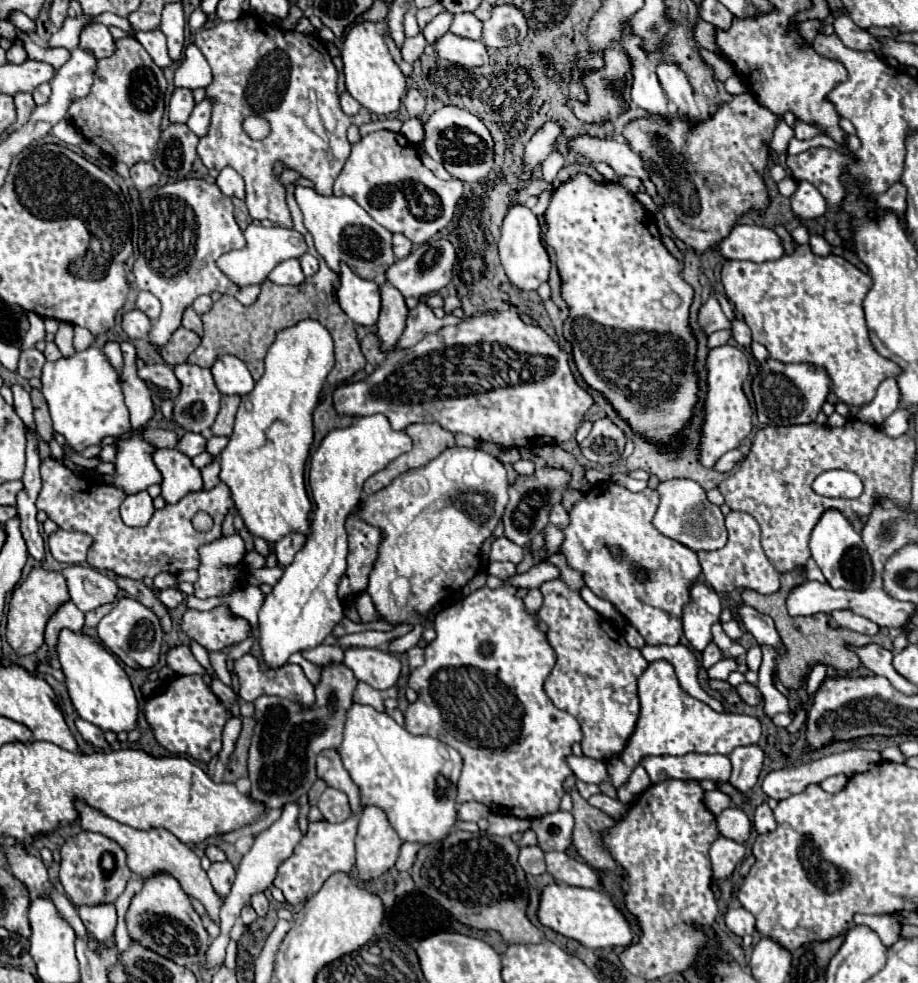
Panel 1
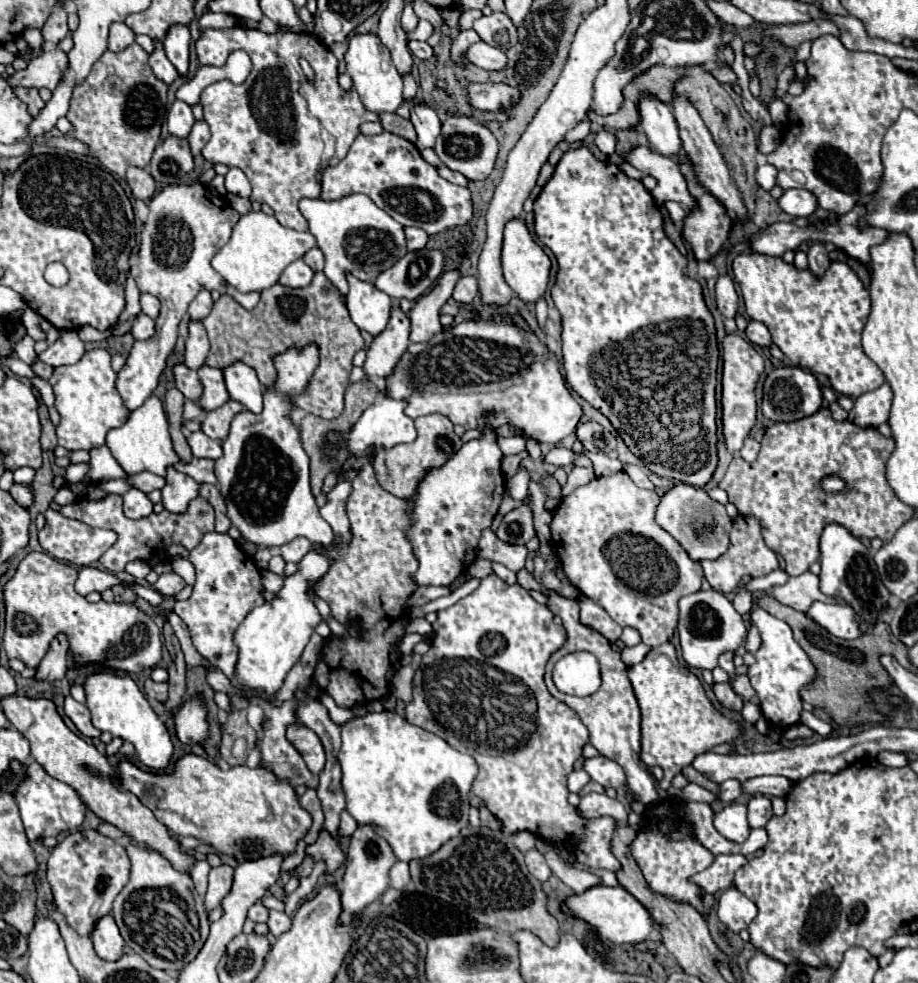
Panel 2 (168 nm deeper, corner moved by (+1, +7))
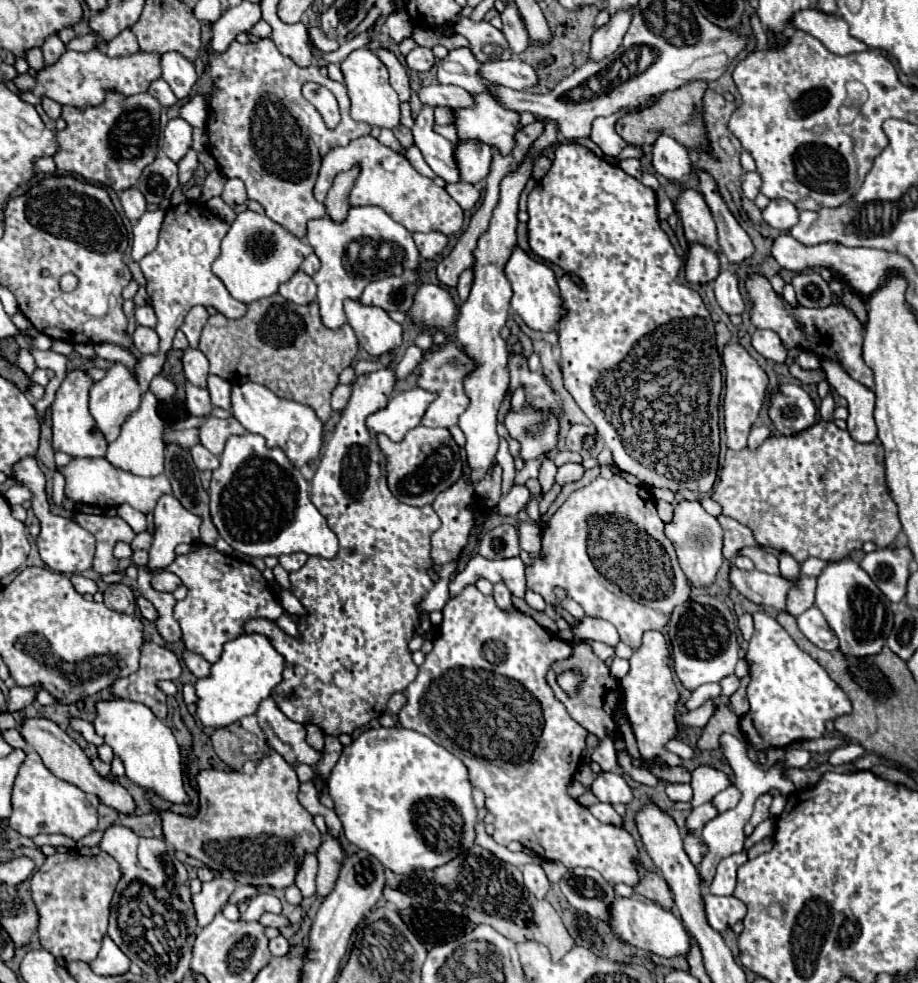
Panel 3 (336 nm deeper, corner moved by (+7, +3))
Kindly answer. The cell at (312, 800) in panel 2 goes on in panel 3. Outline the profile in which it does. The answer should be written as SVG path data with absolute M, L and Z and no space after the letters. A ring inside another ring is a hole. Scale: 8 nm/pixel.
M306 855L296 875L296 887L302 891L304 897L312 897L316 893L316 871L318 871L316 857Z

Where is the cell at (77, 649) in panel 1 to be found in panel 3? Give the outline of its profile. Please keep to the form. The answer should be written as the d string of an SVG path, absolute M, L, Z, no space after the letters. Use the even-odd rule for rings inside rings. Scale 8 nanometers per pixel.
M124 699L98 701L96 711L98 711L94 719L96 733L106 741L106 745L112 747L114 755L124 763L126 777L144 791L164 801L176 805L188 805L190 797L184 789L180 747L176 743L172 729L164 725L148 707L134 701L124 701Z

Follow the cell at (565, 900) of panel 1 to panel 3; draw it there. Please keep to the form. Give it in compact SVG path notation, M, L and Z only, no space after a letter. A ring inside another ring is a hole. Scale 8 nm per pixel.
M618 897L610 909L610 925L612 925L612 931L622 941L626 941L638 949L650 951L654 955L660 955L660 957L688 955L688 951L692 947L692 937L684 929L678 915L674 915L672 911L666 911L662 905L656 905L656 903L640 899L640 897L630 897L630 899Z

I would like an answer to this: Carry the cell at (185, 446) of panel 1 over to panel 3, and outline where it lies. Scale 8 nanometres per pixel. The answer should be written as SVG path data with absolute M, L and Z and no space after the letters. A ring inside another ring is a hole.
M194 445L192 449L190 449L190 453L192 453L192 457L194 457L194 463L196 463L196 467L200 469L200 471L214 471L218 465L220 465L220 461L218 461L218 457L216 455L212 455L206 447L202 447L202 445Z

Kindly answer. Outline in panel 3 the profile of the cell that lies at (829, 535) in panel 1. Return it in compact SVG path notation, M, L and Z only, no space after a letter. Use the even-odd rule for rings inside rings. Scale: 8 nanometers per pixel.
M852 559L830 563L822 571L816 587L816 607L822 611L828 627L836 633L840 641L838 649L844 657L868 657L880 653L886 645L888 633L892 631L894 613L890 609L890 601Z

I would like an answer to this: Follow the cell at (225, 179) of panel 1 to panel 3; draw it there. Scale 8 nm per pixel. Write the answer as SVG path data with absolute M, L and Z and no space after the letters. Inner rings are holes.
M228 179L226 181L226 187L224 187L224 193L222 193L222 199L224 203L228 203L230 207L234 205L240 205L240 203L246 203L246 187L240 179Z

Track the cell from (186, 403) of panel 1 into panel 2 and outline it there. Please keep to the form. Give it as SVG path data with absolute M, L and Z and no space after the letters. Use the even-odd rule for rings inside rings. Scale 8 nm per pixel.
M202 365L202 369L198 369L198 377L200 377L200 383L202 383L202 397L196 403L204 411L212 411L212 409L224 405L230 399L220 369Z

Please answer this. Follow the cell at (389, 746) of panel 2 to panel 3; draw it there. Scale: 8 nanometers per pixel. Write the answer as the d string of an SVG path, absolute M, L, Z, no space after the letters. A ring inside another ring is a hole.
M400 725L386 729L368 729L360 733L352 745L344 747L338 763L334 765L330 779L328 779L330 797L334 801L334 811L342 821L346 839L354 843L358 849L376 857L386 869L396 875L408 875L414 871L432 871L440 865L452 861L452 857L460 855L464 849L470 849L476 843L476 823L478 823L478 809L472 799L472 785L468 781L466 765L444 747L434 743L430 737L416 733L412 729L404 729ZM422 799L442 799L454 805L454 809L462 817L464 833L454 833L456 841L438 841L438 829L434 835L434 827L430 835L426 835L428 823L422 819Z

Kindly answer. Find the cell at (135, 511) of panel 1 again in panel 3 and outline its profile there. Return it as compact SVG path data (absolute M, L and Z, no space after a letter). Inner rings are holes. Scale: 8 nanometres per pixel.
M120 505L120 507L118 507L118 515L132 527L134 533L146 531L146 515L144 515L144 513L132 509L130 505Z

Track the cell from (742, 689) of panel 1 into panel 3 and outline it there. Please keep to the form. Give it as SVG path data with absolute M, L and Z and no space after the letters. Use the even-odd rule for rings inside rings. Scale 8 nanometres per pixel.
M748 675L742 677L742 685L740 685L740 689L730 697L730 709L732 709L738 717L742 717L742 715L748 711L748 697L746 697L748 681L750 681Z

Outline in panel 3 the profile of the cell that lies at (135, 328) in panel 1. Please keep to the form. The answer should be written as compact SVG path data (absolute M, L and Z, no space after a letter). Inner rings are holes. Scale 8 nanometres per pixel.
M138 325L134 335L132 335L132 341L134 341L134 347L142 353L142 355L152 355L152 353L158 353L158 333L150 327L142 327Z

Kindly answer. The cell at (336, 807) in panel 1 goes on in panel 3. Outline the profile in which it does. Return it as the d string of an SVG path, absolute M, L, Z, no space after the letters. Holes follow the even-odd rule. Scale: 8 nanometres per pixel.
M324 835L324 843L318 849L316 857L318 857L318 879L316 879L318 889L316 889L316 895L326 897L334 889L336 877L340 873L340 865L344 861L340 843L334 837Z

